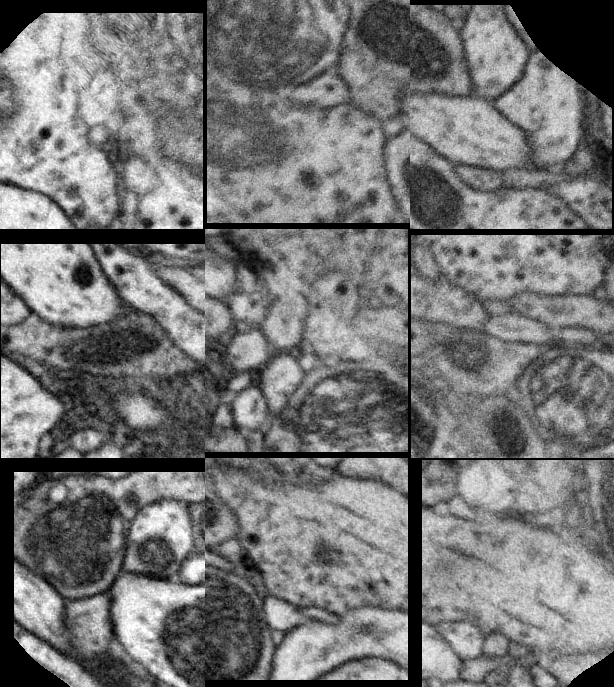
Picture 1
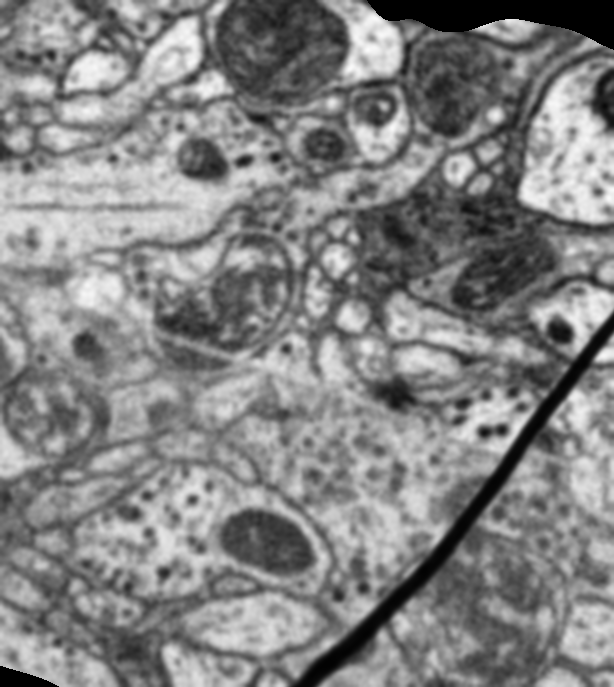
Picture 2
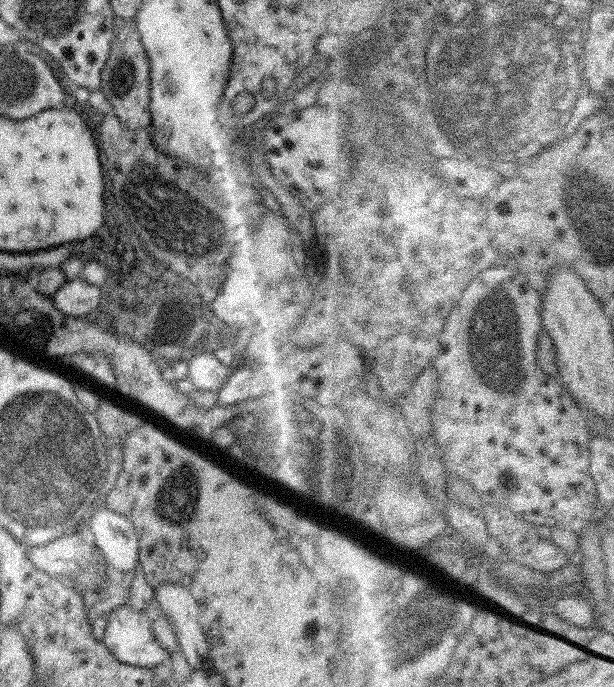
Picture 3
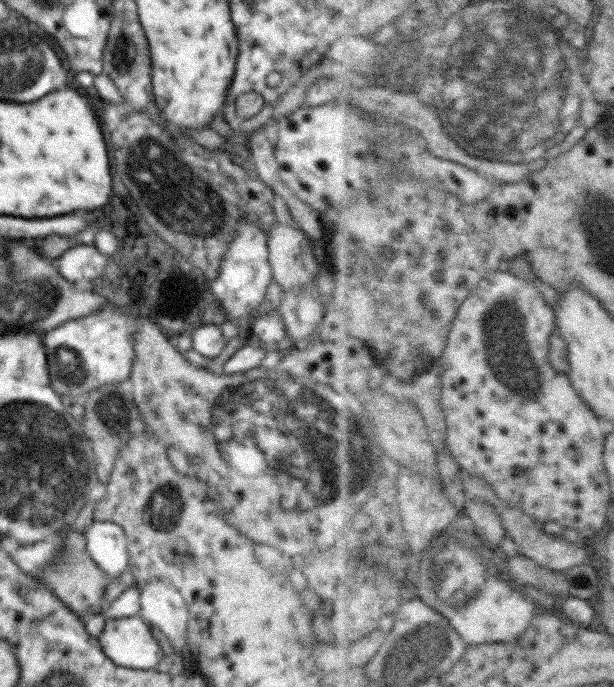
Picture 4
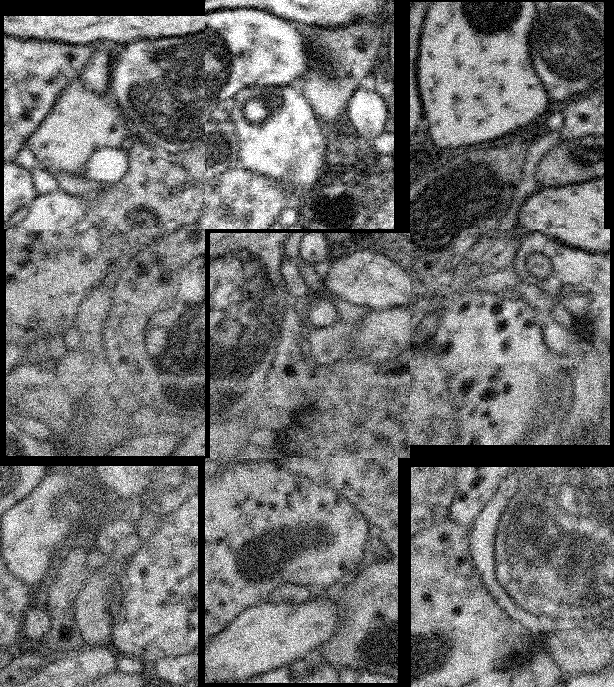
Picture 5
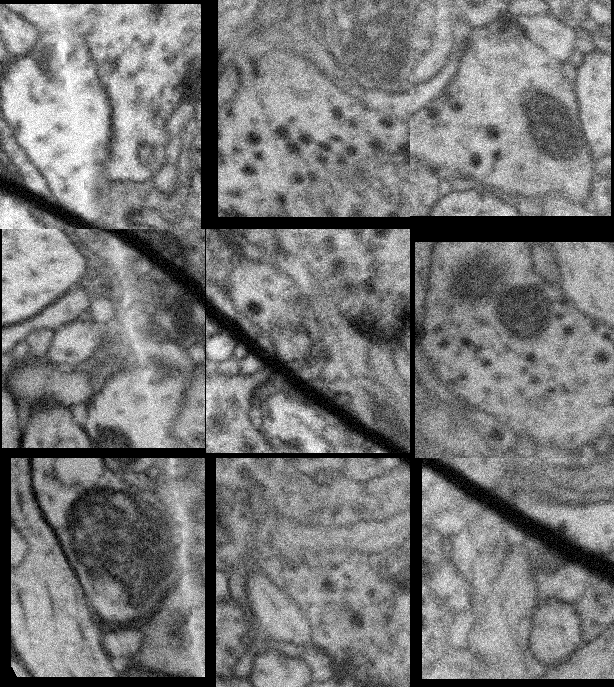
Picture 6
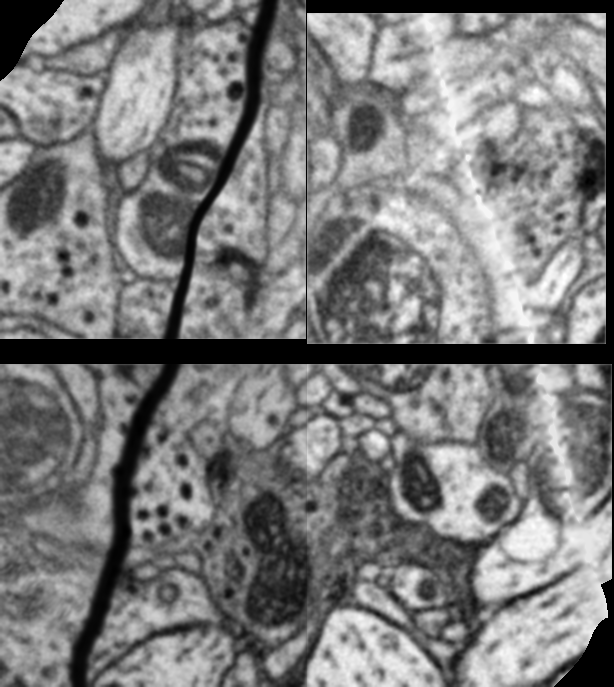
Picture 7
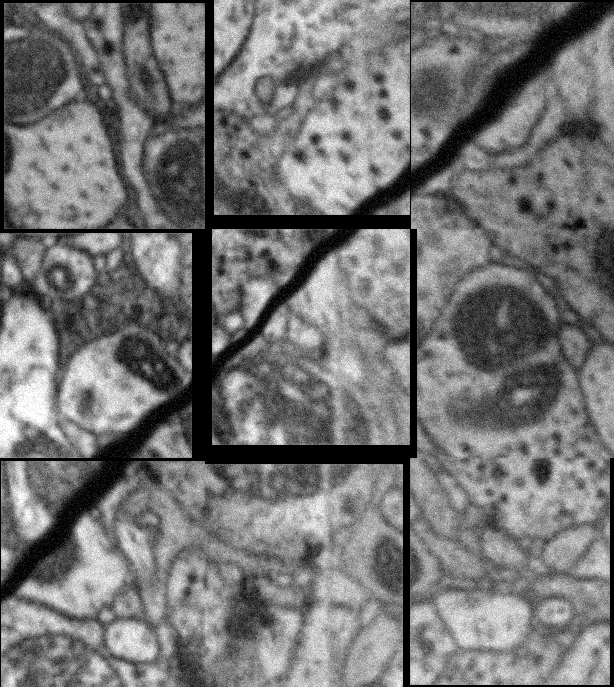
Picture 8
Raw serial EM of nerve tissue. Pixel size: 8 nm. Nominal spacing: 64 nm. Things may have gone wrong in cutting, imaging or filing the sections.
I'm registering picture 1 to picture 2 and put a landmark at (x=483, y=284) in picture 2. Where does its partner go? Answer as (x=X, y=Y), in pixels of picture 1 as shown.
(x=128, y=346)

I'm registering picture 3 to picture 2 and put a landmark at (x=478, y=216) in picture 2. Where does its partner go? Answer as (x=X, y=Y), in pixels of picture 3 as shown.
(x=122, y=261)

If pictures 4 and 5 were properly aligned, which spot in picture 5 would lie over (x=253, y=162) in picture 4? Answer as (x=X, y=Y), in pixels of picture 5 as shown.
(x=483, y=272)

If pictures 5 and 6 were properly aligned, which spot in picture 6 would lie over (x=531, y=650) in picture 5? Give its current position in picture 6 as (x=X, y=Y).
(x=492, y=9)

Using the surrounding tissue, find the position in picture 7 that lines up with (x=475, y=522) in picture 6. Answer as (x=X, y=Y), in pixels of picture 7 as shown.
(x=429, y=138)

